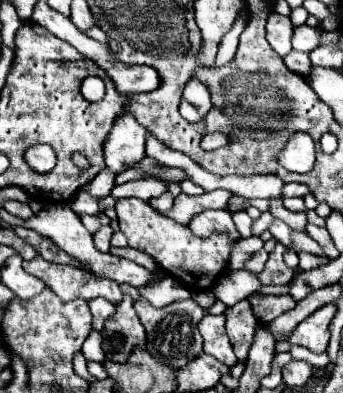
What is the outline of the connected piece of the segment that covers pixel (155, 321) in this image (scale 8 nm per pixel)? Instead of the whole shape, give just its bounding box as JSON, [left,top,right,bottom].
[136,299,204,369]

